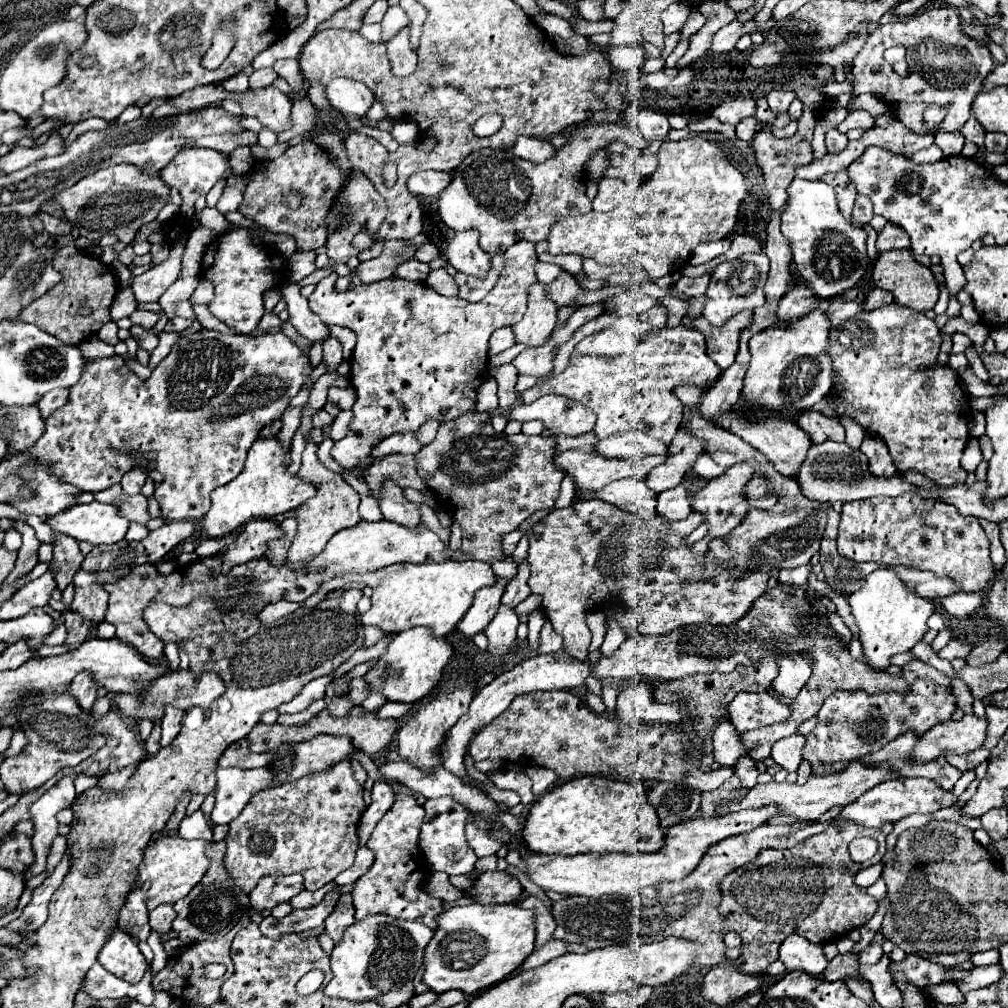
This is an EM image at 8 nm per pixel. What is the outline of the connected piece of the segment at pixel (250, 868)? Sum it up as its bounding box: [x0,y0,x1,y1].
[225,761,365,893]

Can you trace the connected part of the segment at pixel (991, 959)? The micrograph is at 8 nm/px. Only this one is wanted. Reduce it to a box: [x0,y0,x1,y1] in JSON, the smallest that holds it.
[971,949,999,965]

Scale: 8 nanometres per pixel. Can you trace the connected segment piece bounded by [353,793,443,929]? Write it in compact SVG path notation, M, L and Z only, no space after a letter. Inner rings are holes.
M395 795L391 809L375 825L367 847L375 853L373 867L355 883L353 905L355 919L361 921L367 915L383 913L405 921L421 921L429 929L437 927L435 917L443 911L441 899L435 899L423 891L423 879L427 875L427 863L419 849L419 831L423 823L423 807L417 805L411 795Z

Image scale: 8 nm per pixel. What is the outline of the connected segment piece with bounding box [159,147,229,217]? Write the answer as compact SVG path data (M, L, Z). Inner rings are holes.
M191 147L181 151L165 169L159 171L161 179L179 189L185 207L181 215L193 217L193 203L199 195L205 195L229 169L229 155L215 149Z

